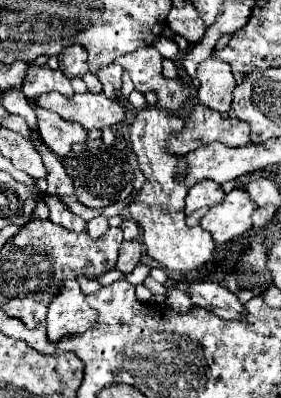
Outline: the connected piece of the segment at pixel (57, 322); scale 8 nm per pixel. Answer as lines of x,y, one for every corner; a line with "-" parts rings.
76,279
64,283
64,289
50,301
48,307
48,339
58,343
66,335
80,335
88,327
94,327
98,321
96,311
86,303

